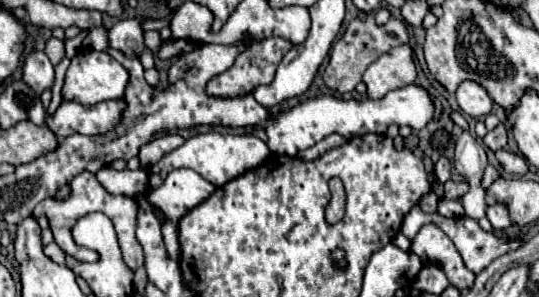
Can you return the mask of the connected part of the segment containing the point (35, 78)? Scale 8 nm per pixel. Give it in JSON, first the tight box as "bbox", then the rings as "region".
{"bbox":[23,50,53,94],"region":[[[41,50],[31,52],[23,62],[23,82],[37,94],[53,86],[53,64]]]}

